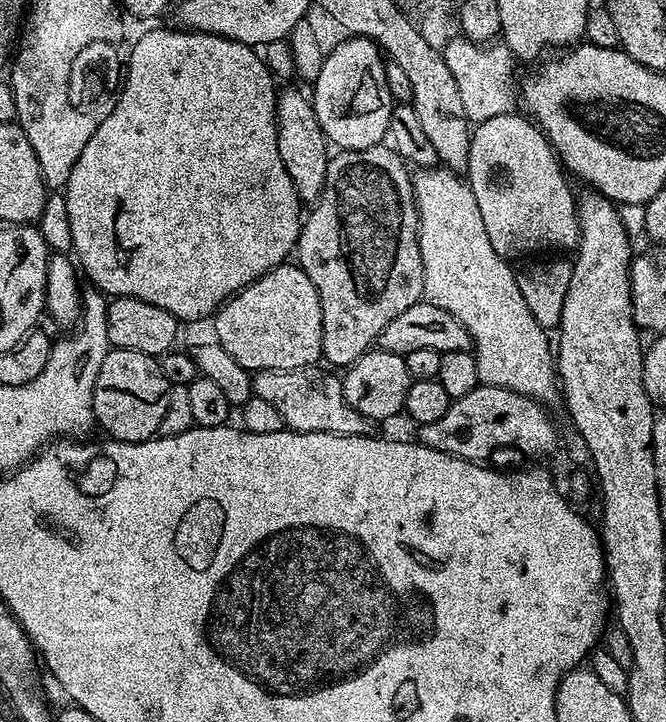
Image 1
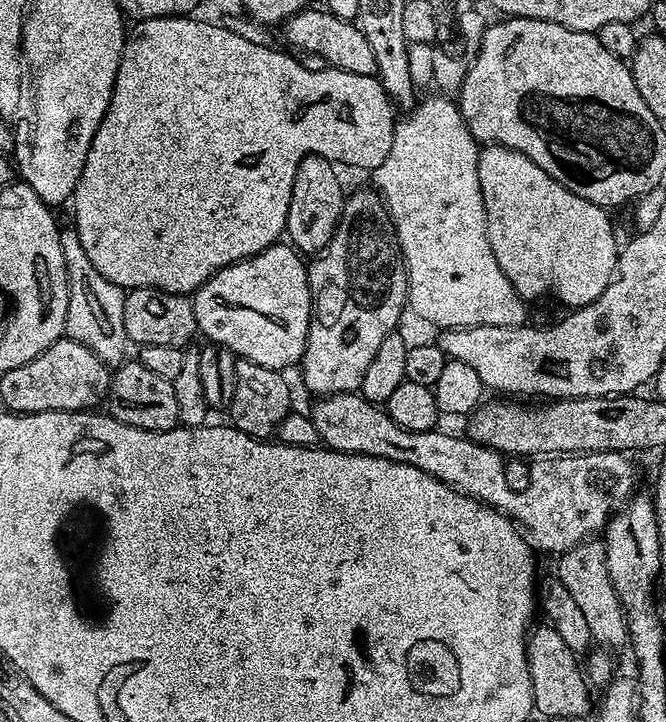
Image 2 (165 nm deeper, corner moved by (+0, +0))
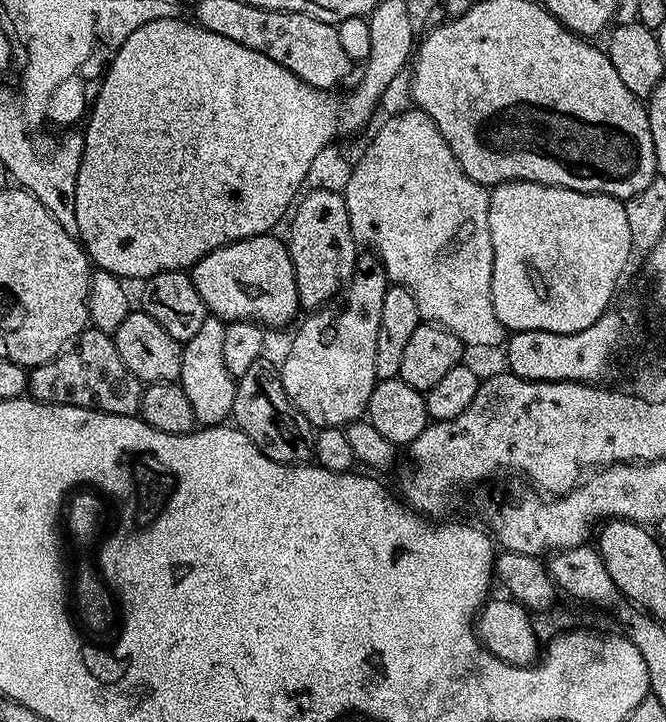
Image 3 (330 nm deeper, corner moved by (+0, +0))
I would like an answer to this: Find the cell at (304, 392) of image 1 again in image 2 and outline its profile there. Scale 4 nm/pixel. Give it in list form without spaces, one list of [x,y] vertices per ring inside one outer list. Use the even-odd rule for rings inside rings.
[[[356,392],[322,396],[315,403],[316,405],[310,409],[310,415],[314,422],[314,430],[318,430],[320,444],[323,447],[333,448],[336,452],[377,456],[414,466],[438,478],[455,492],[460,492],[472,500],[503,512],[527,533],[531,543],[539,551],[541,548],[544,552],[561,554],[603,533],[608,521],[612,519],[612,514],[619,512],[637,491],[636,468],[628,461],[631,459],[622,452],[566,452],[533,459],[532,469],[528,472],[528,481],[525,482],[524,488],[516,489],[508,485],[508,476],[504,473],[505,457],[493,448],[474,443],[468,439],[467,435],[451,436],[448,432],[440,432],[441,430],[430,432],[402,430],[402,426],[398,426],[398,422],[394,422],[394,418],[390,418],[381,405],[372,404],[365,396]]]

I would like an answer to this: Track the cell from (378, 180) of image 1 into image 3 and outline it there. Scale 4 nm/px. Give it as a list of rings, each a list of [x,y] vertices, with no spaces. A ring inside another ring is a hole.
[[[364,254],[359,257],[358,267],[353,272],[352,277],[348,279],[342,291],[335,297],[334,302],[329,303],[323,308],[317,308],[304,321],[299,321],[300,329],[296,332],[296,337],[292,340],[292,345],[288,348],[288,353],[284,356],[284,361],[279,361],[280,377],[282,378],[282,386],[286,390],[286,394],[290,398],[290,402],[294,402],[294,406],[305,418],[312,423],[317,429],[321,428],[339,428],[347,426],[353,420],[359,420],[367,413],[368,403],[370,402],[370,394],[376,385],[376,371],[374,370],[374,349],[378,346],[378,322],[382,322],[382,298],[386,298],[386,290],[390,286],[388,275],[384,273],[384,266],[379,259],[372,254]]]

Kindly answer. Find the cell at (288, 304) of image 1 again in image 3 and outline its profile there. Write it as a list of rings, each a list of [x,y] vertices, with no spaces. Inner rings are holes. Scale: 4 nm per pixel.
[[[276,234],[251,236],[214,250],[190,269],[205,309],[225,322],[255,320],[269,329],[280,328],[301,311],[298,286],[287,243]]]

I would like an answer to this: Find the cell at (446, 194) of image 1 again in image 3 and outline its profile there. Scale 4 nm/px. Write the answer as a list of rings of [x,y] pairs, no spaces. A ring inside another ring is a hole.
[[[419,110],[400,112],[392,116],[376,132],[376,137],[368,144],[368,149],[352,165],[350,182],[342,193],[346,202],[346,210],[350,214],[350,230],[352,239],[361,249],[371,250],[384,266],[384,273],[388,275],[393,285],[402,286],[414,294],[414,302],[418,302],[421,321],[429,324],[438,324],[440,327],[453,332],[465,346],[501,346],[506,340],[506,330],[502,322],[498,322],[498,314],[494,314],[494,302],[490,294],[490,282],[494,270],[494,250],[490,242],[490,210],[488,209],[489,189],[483,184],[474,182],[462,170],[462,166],[454,158],[446,138],[434,126],[429,116]]]

